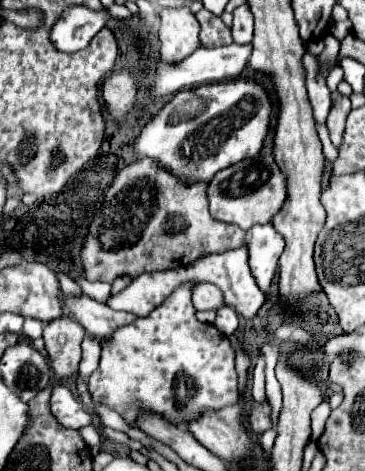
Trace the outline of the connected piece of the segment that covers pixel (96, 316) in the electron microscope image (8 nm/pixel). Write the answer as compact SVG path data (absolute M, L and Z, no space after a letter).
M87 294L81 296L59 296L63 300L63 304L69 308L69 312L73 314L73 318L93 336L97 336L99 340L109 338L113 330L131 324L137 316L135 314L127 314L127 312L115 312L111 310L107 304L101 304L93 298L89 298Z

